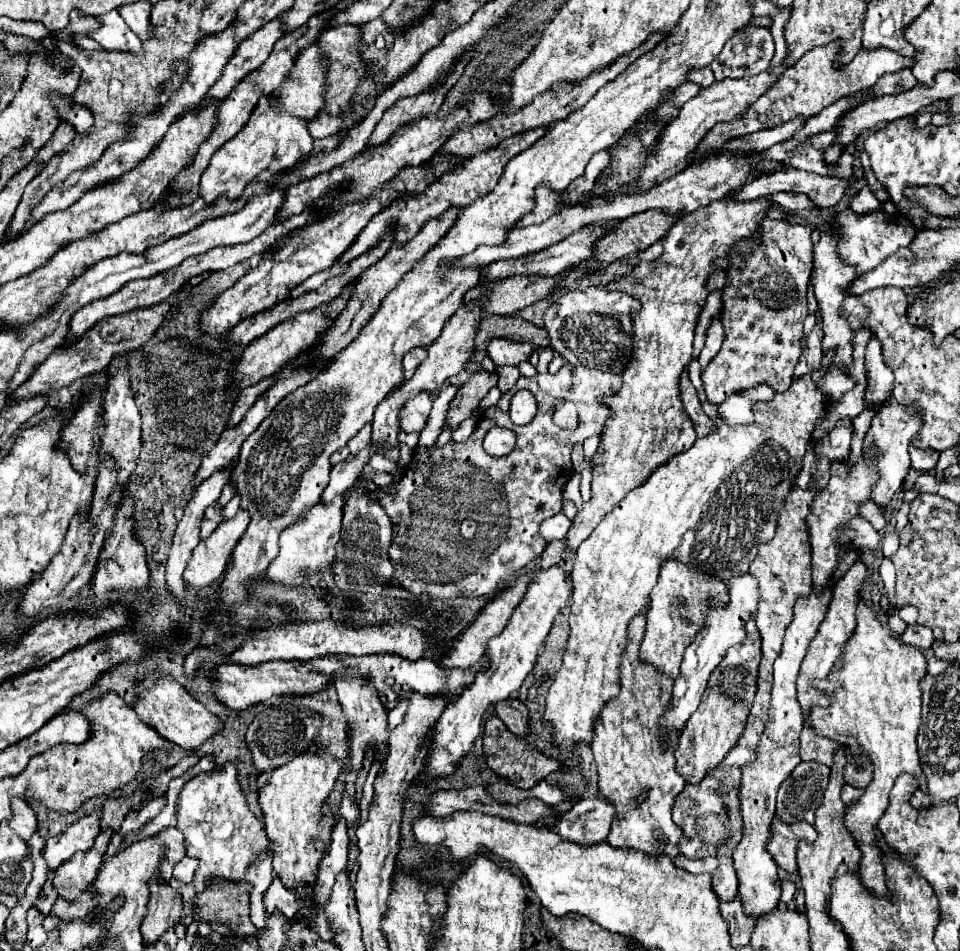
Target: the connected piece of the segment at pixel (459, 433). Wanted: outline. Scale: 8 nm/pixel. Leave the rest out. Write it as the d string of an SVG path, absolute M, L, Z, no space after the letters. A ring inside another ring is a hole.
M470 418L462 422L456 431L452 432L452 440L455 442L465 441L473 432L475 428L475 419Z

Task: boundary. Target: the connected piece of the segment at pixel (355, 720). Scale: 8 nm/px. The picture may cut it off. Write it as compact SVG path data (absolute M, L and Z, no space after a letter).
M340 677L340 681L336 681L336 691L338 691L338 701L344 709L344 717L350 727L350 747L352 747L354 769L360 767L364 749L370 743L374 745L376 753L382 755L382 761L384 761L386 753L388 753L388 733L386 733L388 721L386 721L384 705L380 705L380 697L376 697L376 693L372 693L372 685L368 685L368 681L364 681L364 677Z

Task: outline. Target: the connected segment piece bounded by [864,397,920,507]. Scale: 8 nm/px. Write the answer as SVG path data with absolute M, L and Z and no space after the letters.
M890 397L888 405L884 405L878 411L878 415L872 419L870 431L866 433L866 439L864 439L864 449L882 449L882 455L876 455L880 481L874 485L874 491L872 491L872 501L876 505L880 507L890 505L896 491L900 491L902 481L910 469L908 447L910 447L912 437L916 437L918 431L920 431L920 417L912 417L912 413L908 413L908 409L904 409L904 405L900 405L894 397Z

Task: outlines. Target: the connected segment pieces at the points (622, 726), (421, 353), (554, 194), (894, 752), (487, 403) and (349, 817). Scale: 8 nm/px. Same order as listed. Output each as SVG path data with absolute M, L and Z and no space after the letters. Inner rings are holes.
M646 611L636 615L630 623L628 647L622 657L620 695L604 707L600 721L596 723L596 737L592 741L592 753L598 767L600 795L612 801L616 809L614 823L608 833L608 843L620 849L638 849L648 855L668 855L676 861L680 855L682 829L672 821L672 807L676 797L686 787L686 781L674 771L674 751L680 739L678 729L660 731L658 719L672 705L674 681L664 677L656 669L642 665L638 659L640 641L646 629ZM666 739L666 749L662 749ZM640 795L644 799L640 801Z
M420 347L410 349L410 351L404 355L404 377L410 379L410 377L414 375L416 367L420 365L420 361L424 361L424 359L426 359L426 349L420 349Z
M538 185L538 187L536 187L534 201L536 201L536 205L534 205L532 213L526 213L526 215L516 223L516 227L540 225L540 223L544 223L548 217L556 215L558 211L562 211L562 209L566 209L566 207L572 207L570 195L566 195L564 191L548 189L548 185Z
M866 603L858 605L856 621L856 631L844 647L844 655L832 669L830 677L814 683L818 689L824 689L832 697L832 701L826 709L812 709L812 723L820 735L842 741L850 747L852 753L866 757L874 767L872 781L864 789L862 797L846 807L846 827L854 833L862 849L858 871L860 883L872 895L892 899L892 891L884 883L884 853L882 841L878 839L878 821L890 805L890 791L896 779L902 773L908 773L916 779L922 777L916 735L922 723L920 681L928 675L926 657L922 651L904 645L898 637L892 637Z
M494 387L494 389L490 389L488 391L488 395L480 401L480 413L484 413L484 409L490 409L492 405L496 405L498 401L500 401L500 397L502 397L502 393L500 393L500 389L498 387Z
M354 773L348 775L348 785L346 785L346 793L344 793L344 801L340 805L340 815L348 821L348 827L354 827L360 823L360 813L358 809L352 805L352 797L354 797Z

